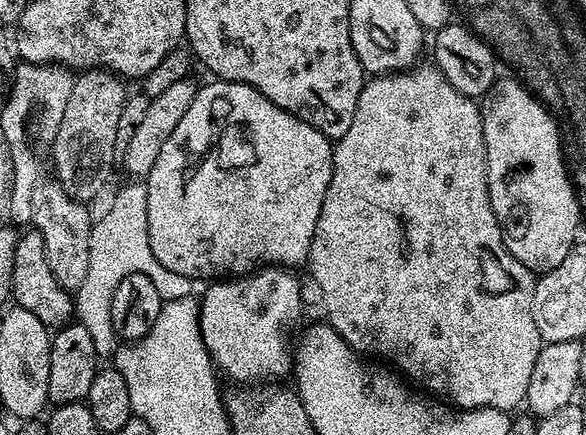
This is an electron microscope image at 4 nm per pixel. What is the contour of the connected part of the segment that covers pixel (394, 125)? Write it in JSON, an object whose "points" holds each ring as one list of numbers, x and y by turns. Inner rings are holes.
{"points":[[425,62,410,67,408,71,395,71,391,75,370,78,359,93,351,126,341,139,336,140,333,148,333,176,323,197,323,209,319,209,319,225,315,225,307,270,313,274,321,290,321,299,325,302,324,318,354,351,378,360,386,359,381,360,386,364,394,363,389,365,398,372,406,371,414,384,422,383,426,392,458,408,490,407,509,413,512,407,520,408,524,404,527,384,531,381,531,369,535,369,535,357,539,357,543,346,532,316,537,279,534,272,511,257,507,245,501,240,501,226,491,209,487,185,487,153,480,106,470,96,459,93,459,89,455,89,455,85,443,77,436,65]]}

